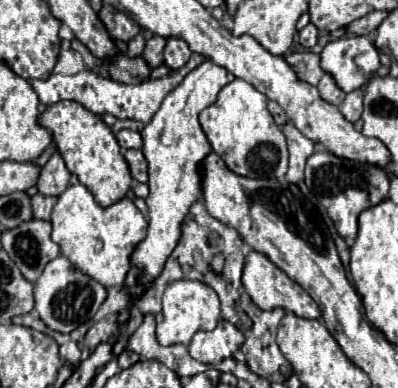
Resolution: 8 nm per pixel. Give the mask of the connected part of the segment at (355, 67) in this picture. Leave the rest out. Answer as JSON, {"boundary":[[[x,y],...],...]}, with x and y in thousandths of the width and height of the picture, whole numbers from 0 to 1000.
{"boundary":[[[867,90],[812,121],[807,178],[832,188],[867,240],[882,240],[942,193],[952,178],[952,131],[922,95]]]}

